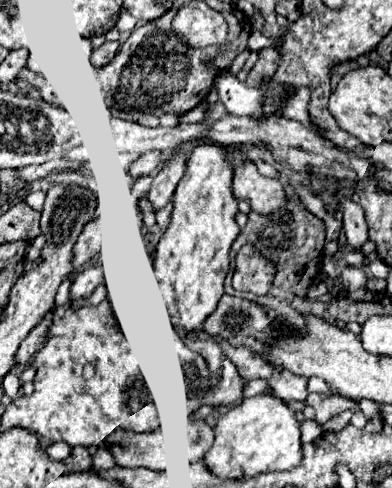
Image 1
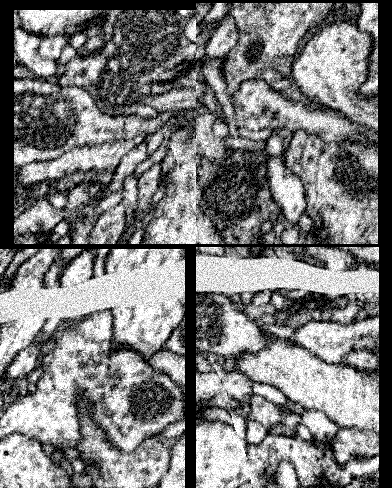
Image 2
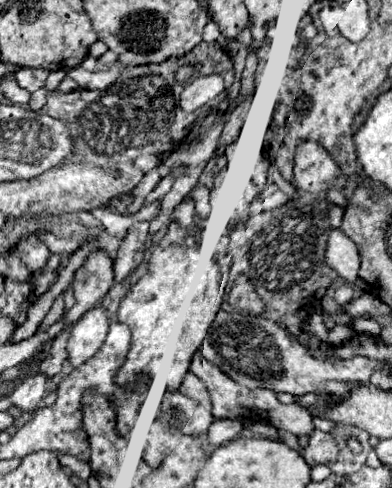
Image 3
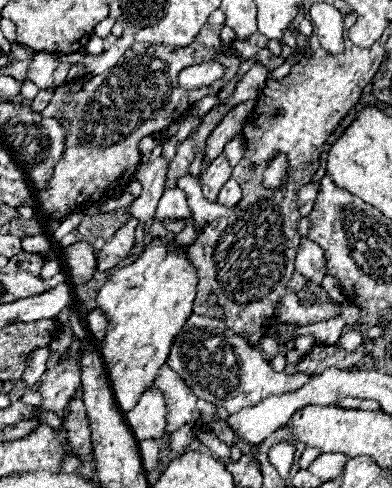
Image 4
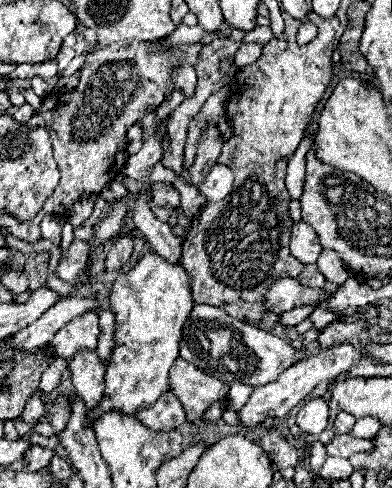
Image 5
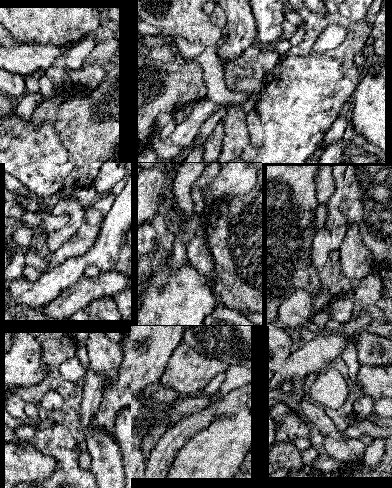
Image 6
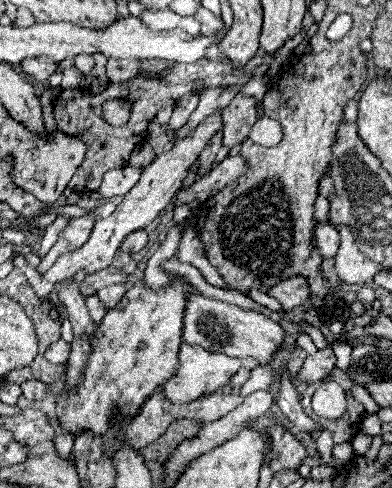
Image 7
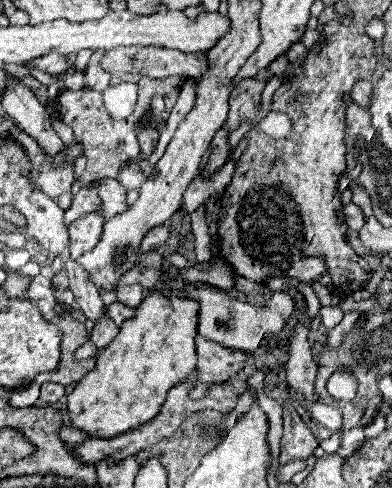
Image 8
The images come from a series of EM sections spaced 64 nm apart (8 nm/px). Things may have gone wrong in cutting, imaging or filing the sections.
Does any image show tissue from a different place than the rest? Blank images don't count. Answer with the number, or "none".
none

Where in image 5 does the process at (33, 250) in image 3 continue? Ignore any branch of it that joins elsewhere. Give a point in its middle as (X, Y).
(16, 282)

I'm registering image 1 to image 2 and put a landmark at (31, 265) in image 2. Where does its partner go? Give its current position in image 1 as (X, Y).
(32, 284)

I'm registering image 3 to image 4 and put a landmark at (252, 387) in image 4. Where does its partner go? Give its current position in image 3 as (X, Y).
(303, 372)

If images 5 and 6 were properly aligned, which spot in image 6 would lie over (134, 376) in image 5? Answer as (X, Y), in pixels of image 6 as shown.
(136, 356)

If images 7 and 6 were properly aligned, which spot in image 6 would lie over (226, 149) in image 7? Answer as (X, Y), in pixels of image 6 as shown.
(225, 156)

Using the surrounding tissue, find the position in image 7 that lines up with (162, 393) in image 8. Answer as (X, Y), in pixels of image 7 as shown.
(143, 397)

